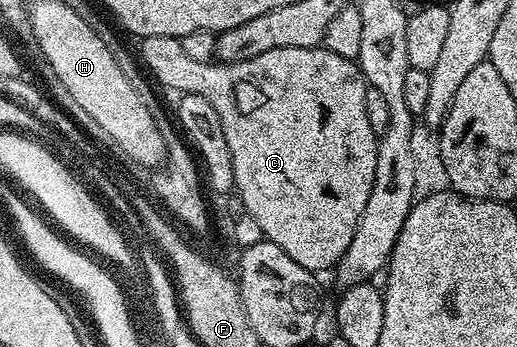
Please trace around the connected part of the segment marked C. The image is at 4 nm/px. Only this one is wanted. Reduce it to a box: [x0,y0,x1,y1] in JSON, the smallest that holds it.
[141,35,379,273]

